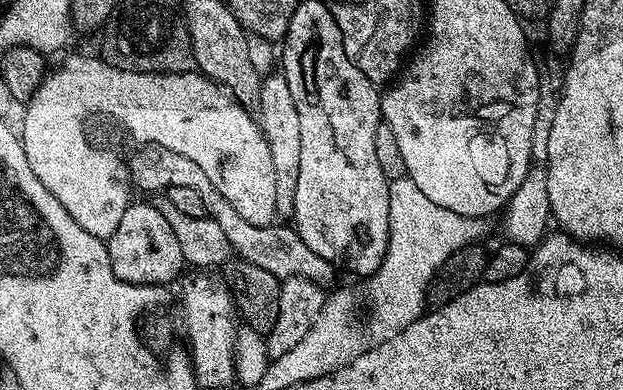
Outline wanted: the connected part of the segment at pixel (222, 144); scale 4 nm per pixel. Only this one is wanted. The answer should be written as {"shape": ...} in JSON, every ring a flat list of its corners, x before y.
{"shape":[[93,54,93,56,68,56,56,69,53,70,52,68,45,75,24,109,26,109,24,112,24,125,19,125,18,135,24,145,26,162,30,162,30,170,34,170,34,174,38,174,38,182,42,182,42,186,46,186,46,190,50,190,50,194,54,194,54,198,58,198,58,202,62,202,62,206,66,206,70,218,74,218,74,222,78,222,78,226,82,226,82,230,90,230,90,234,94,234,102,241,107,241,108,237,114,234,114,230,118,230,118,222,122,222,122,214,126,214,130,203,130,197,128,197,130,184,127,179,124,179,125,181,104,180,104,168,110,167,112,160,110,157,104,156,102,149,95,148,88,141,88,132,84,129,84,119,87,118,88,112,101,112,102,115,109,116,112,120,117,120,134,139,140,140,136,142,157,144,160,148,174,150,174,154,184,154,186,158,198,162,198,166,202,166,203,172,210,177,212,185,226,197,226,202,230,202,230,206,234,206,234,210,238,210,238,214,242,214,242,218,246,218,246,222,254,222,254,226,266,226,277,219,276,195,274,194,274,158,270,158,270,146,266,142,264,131,260,128,257,117,245,105,236,103,232,99,232,95,229,92,225,92,215,80,209,79,199,71,123,72,120,68,110,66,96,54]]}

